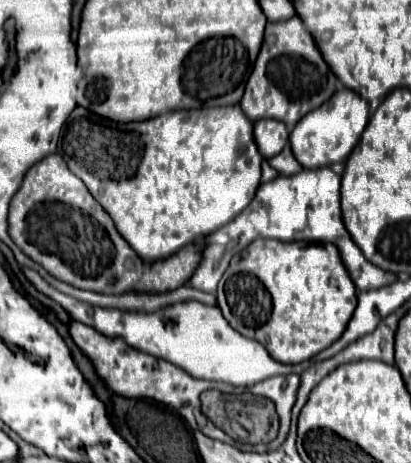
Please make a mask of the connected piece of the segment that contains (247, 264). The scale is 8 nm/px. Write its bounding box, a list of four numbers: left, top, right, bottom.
[216,239,356,365]

